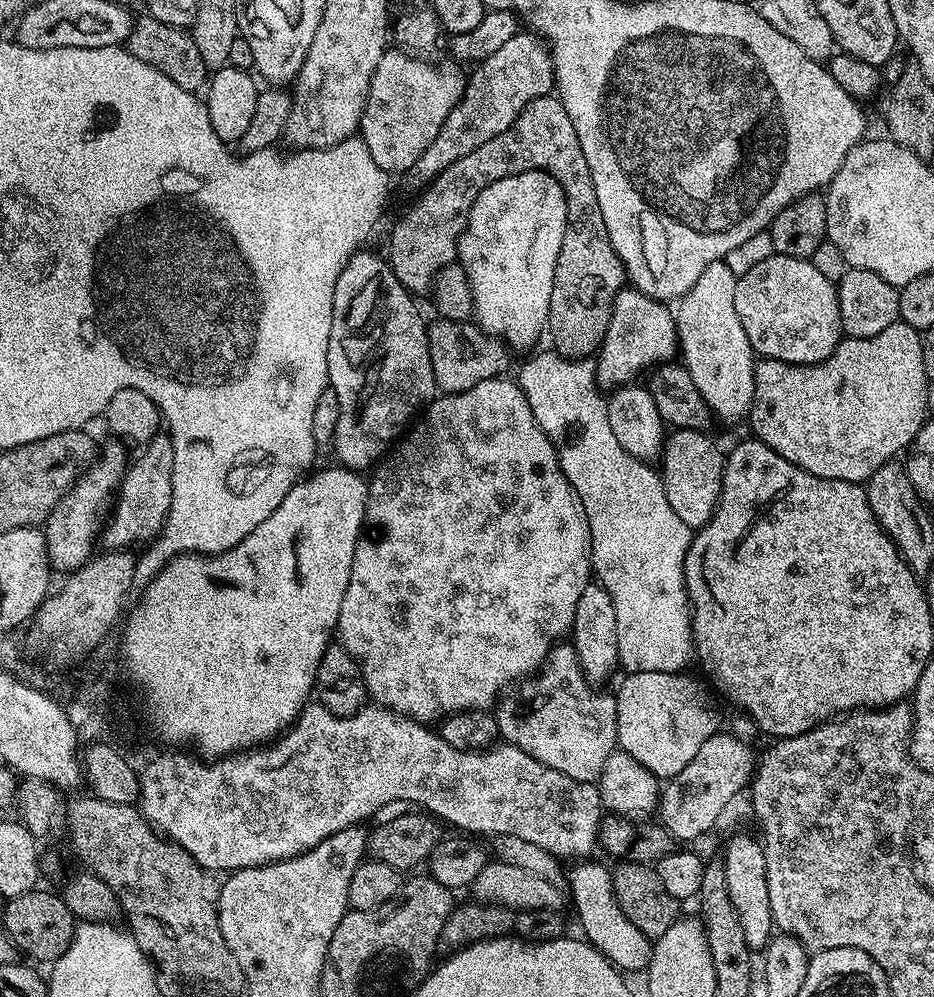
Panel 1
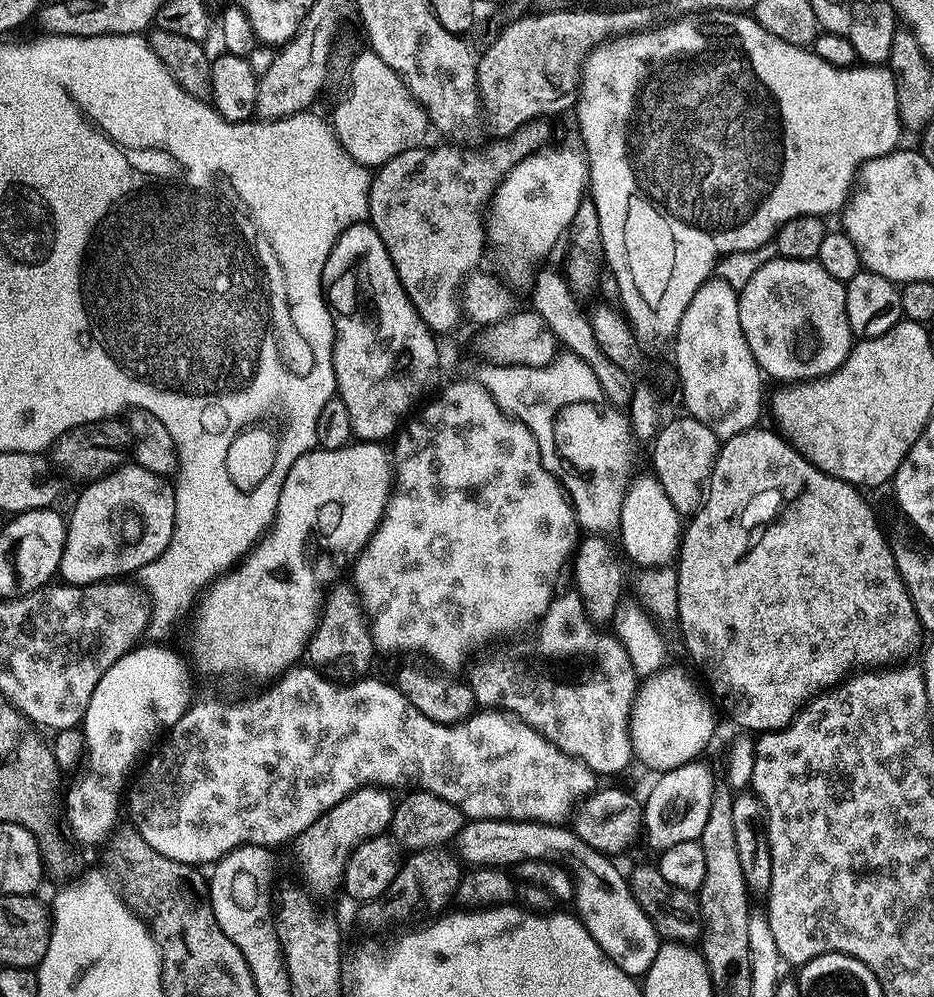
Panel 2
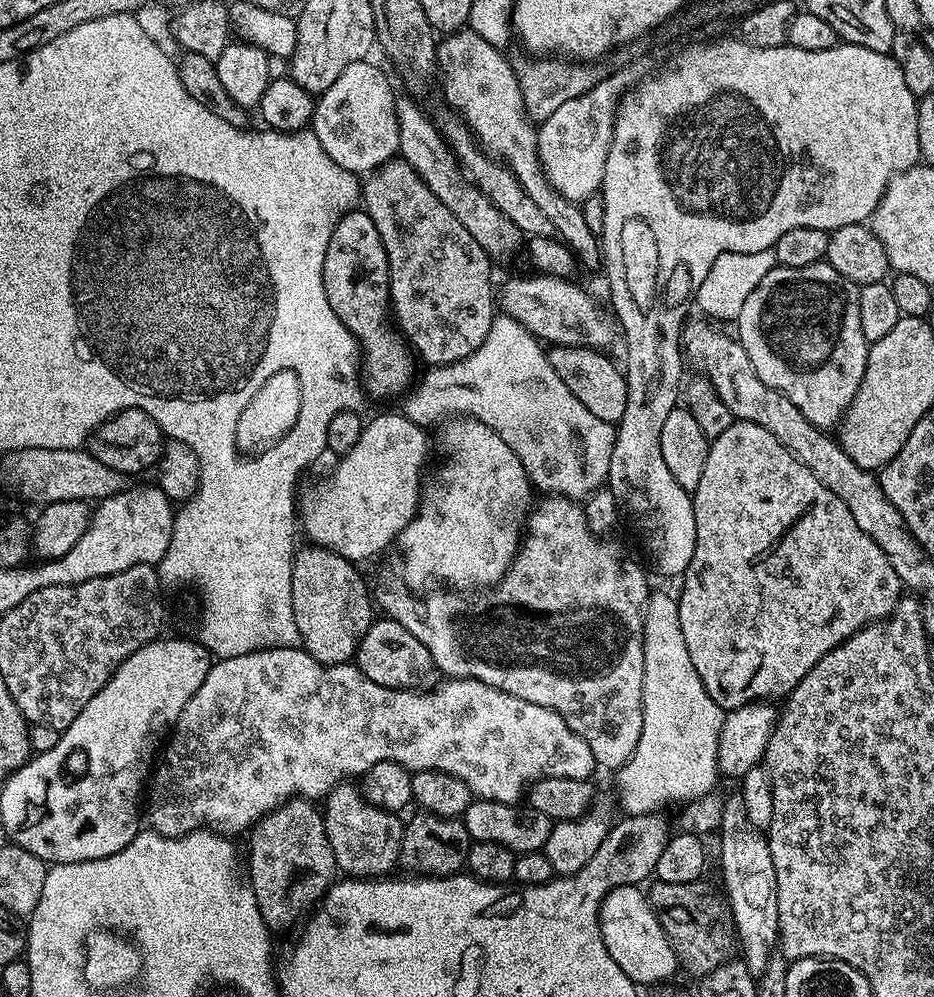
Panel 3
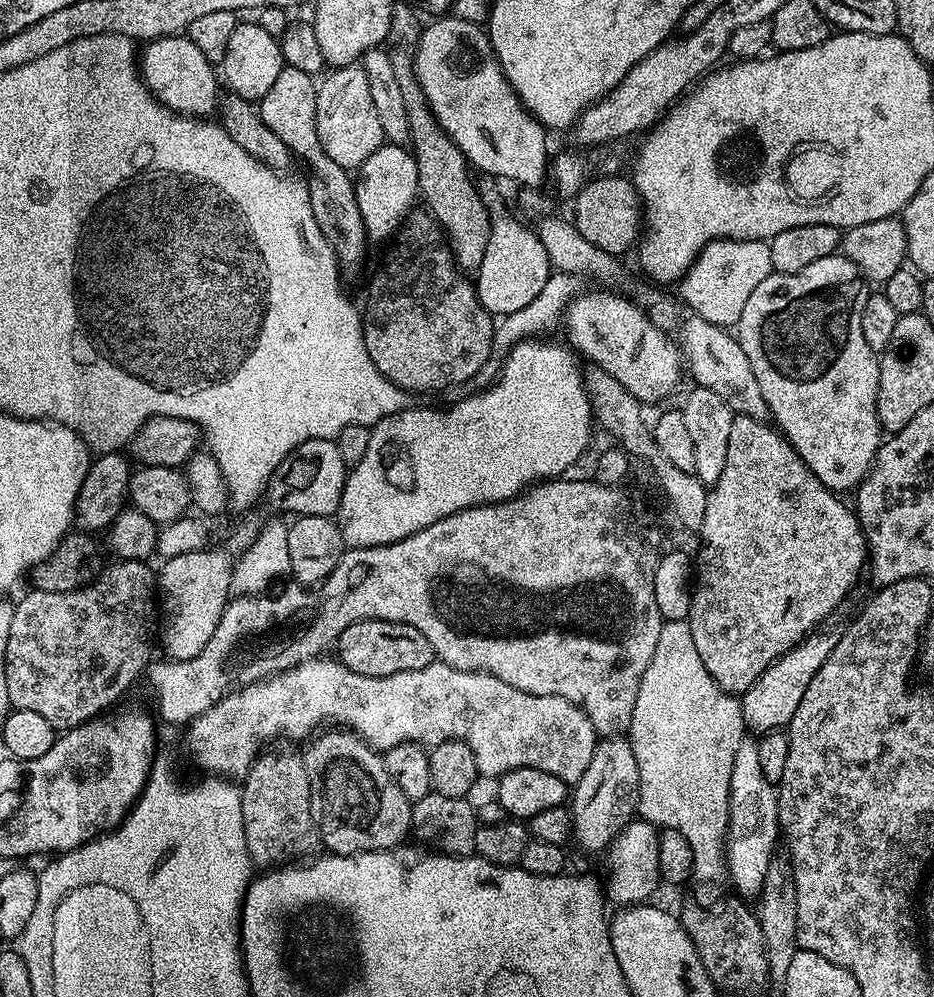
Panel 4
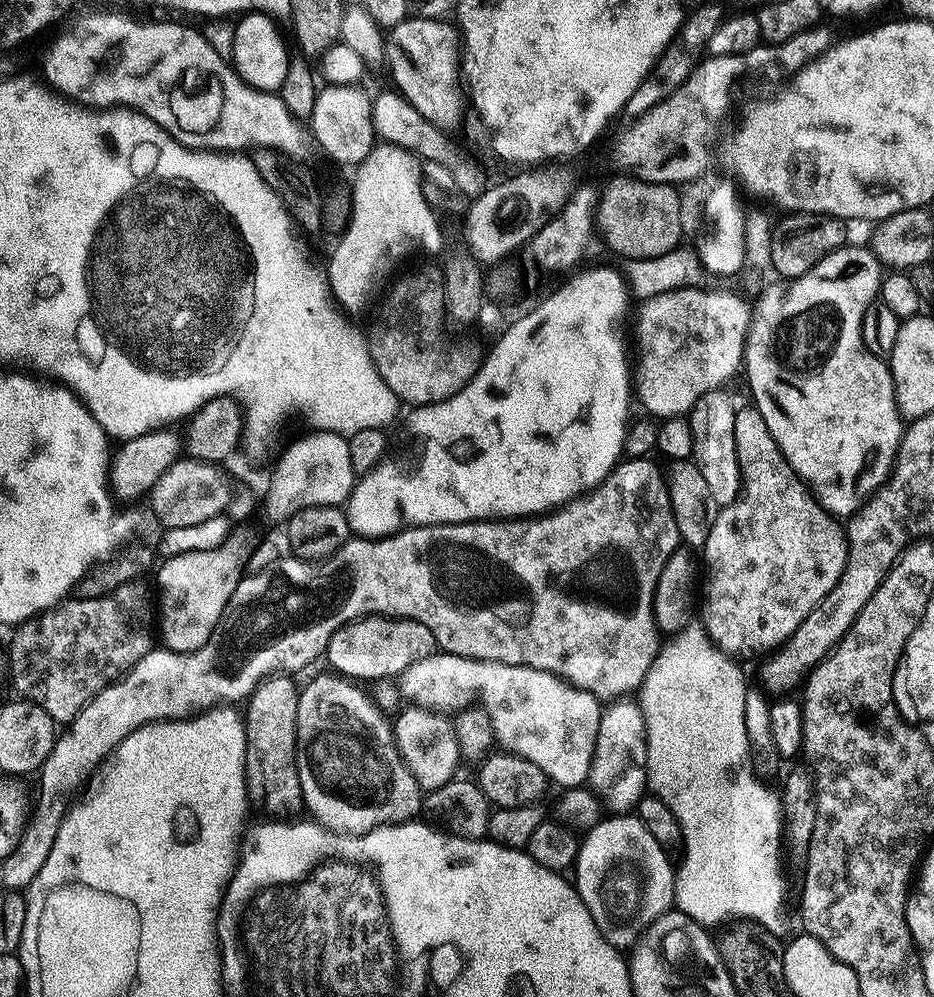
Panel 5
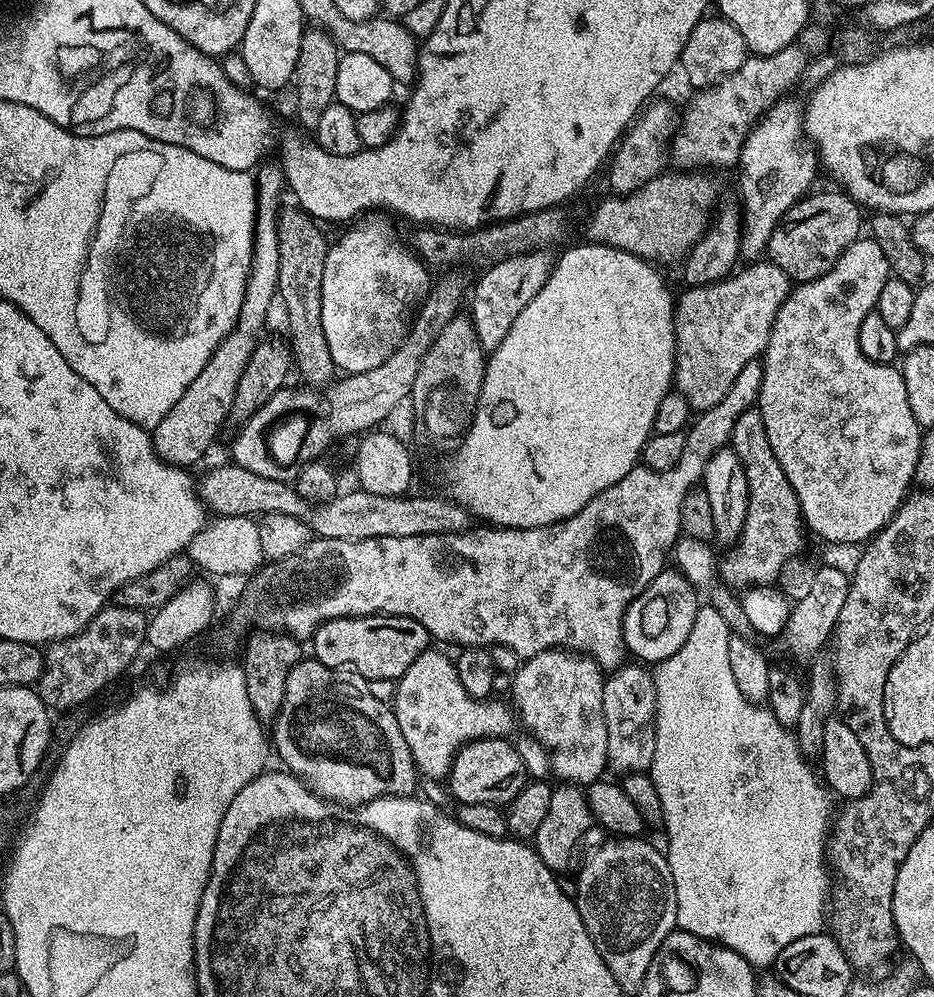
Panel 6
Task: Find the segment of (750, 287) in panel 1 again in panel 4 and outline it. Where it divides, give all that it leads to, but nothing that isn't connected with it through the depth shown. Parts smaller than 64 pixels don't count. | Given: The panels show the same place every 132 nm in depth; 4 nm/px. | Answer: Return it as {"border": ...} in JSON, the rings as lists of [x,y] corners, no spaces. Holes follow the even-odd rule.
{"border":[[[843,254],[818,258],[806,270],[798,270],[794,274],[773,272],[750,294],[746,306],[742,310],[742,318],[734,325],[742,350],[746,350],[746,358],[750,358],[750,370],[754,370],[754,378],[758,378],[758,387],[762,390],[762,398],[766,398],[768,415],[774,421],[785,440],[802,458],[802,462],[813,472],[832,492],[844,494],[844,491],[855,489],[864,481],[872,463],[876,461],[876,452],[882,443],[882,429],[878,416],[878,382],[880,381],[880,356],[866,342],[862,335],[862,306],[866,306],[866,298],[870,294],[869,285],[863,272],[854,266]]]}

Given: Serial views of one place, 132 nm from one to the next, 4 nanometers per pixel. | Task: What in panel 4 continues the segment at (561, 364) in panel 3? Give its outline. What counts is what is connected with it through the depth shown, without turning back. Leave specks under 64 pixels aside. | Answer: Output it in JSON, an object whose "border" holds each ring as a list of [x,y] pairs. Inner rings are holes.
{"border":[[[595,366],[589,367],[586,372],[586,387],[588,398],[592,402],[592,412],[597,425],[600,424],[613,436],[615,443],[623,448],[633,461],[649,464],[652,472],[656,475],[656,484],[664,491],[666,499],[672,503],[672,508],[676,511],[676,520],[684,528],[689,528],[692,534],[699,533],[702,526],[702,518],[706,518],[706,502],[708,501],[709,485],[703,484],[696,477],[695,472],[683,472],[674,466],[662,455],[662,449],[658,442],[654,442],[654,434],[649,421],[644,421],[645,405],[641,404],[618,378],[610,378],[606,370]]]}

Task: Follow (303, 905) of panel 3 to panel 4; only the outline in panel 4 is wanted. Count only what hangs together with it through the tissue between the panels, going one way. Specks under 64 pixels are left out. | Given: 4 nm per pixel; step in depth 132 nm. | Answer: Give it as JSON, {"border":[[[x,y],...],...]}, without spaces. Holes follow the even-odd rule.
{"border":[[[264,750],[257,755],[256,759],[252,761],[252,765],[248,767],[247,776],[243,777],[242,787],[240,788],[240,797],[242,798],[242,818],[244,819],[244,829],[246,830],[246,846],[248,847],[248,854],[252,857],[253,865],[260,866],[260,864],[268,864],[264,866],[276,866],[281,862],[292,862],[297,858],[308,858],[315,848],[321,847],[320,831],[316,828],[316,823],[312,817],[310,810],[310,782],[306,778],[306,766],[303,759],[299,755],[296,756],[292,752],[268,752],[272,750]]]}

